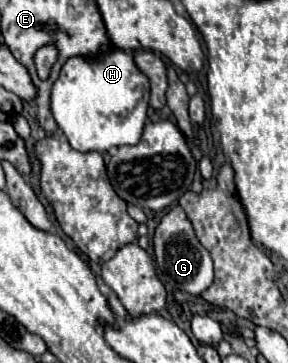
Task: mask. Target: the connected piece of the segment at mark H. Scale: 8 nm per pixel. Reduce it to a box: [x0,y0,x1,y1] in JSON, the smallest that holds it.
[51,48,149,152]

